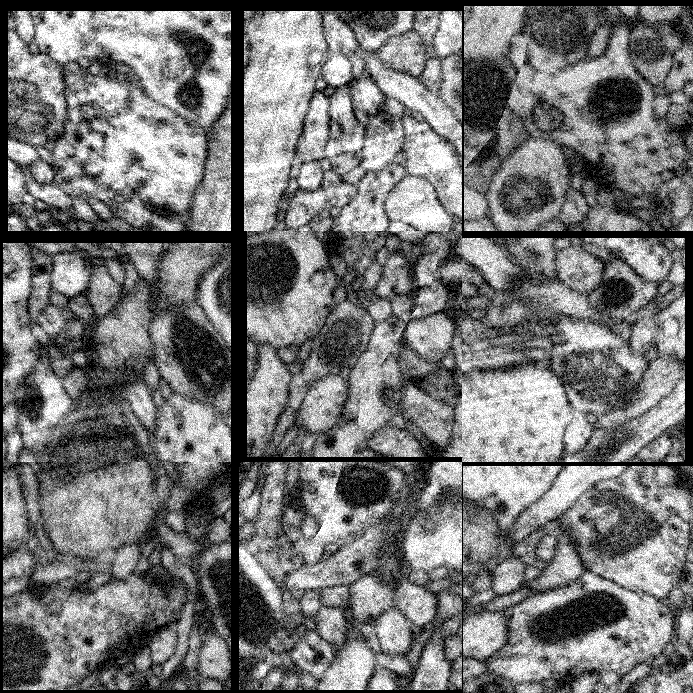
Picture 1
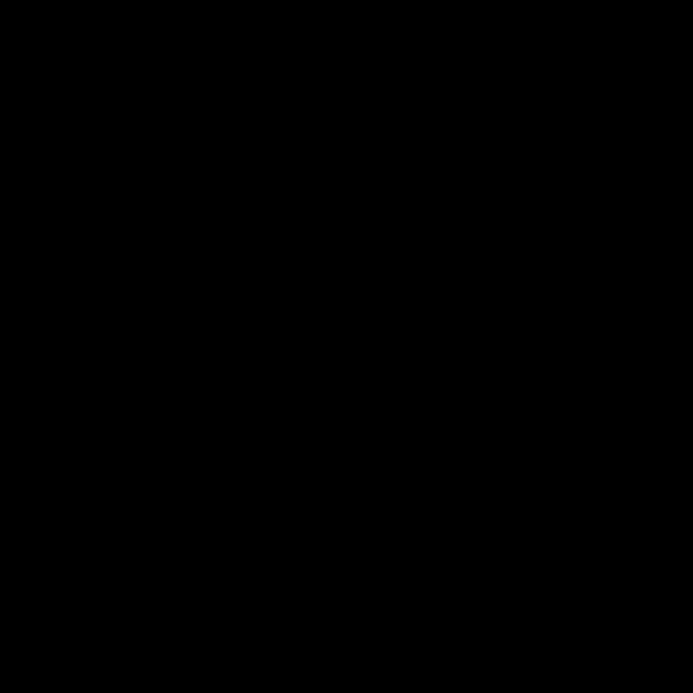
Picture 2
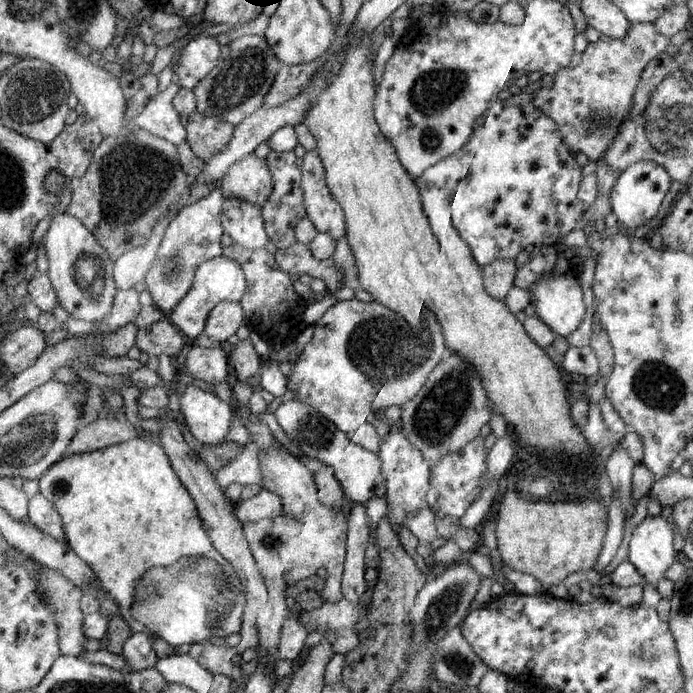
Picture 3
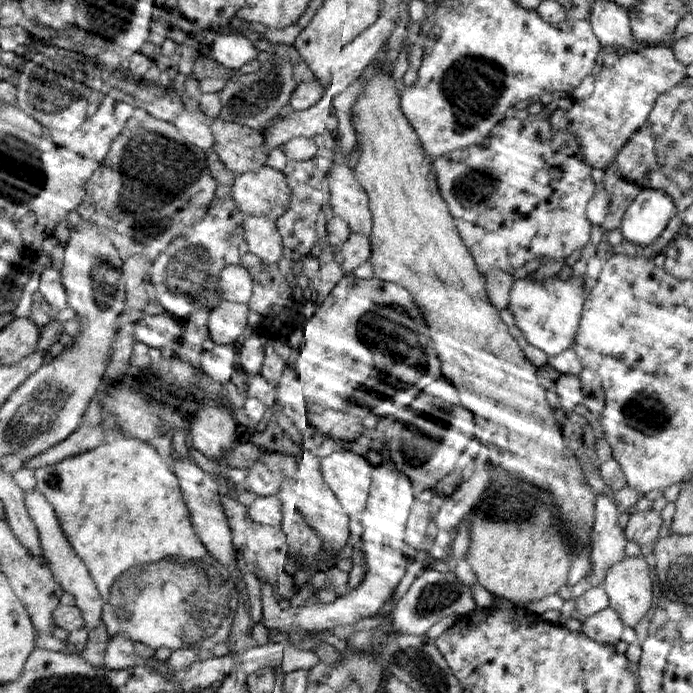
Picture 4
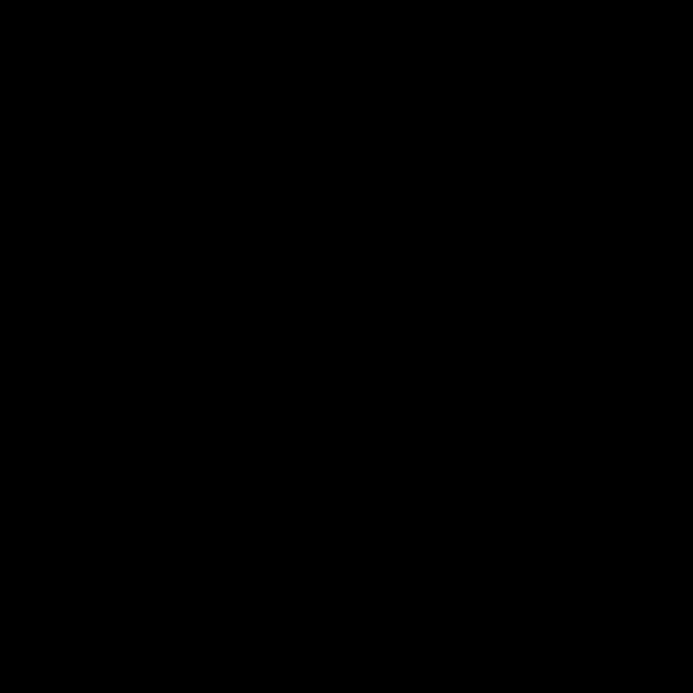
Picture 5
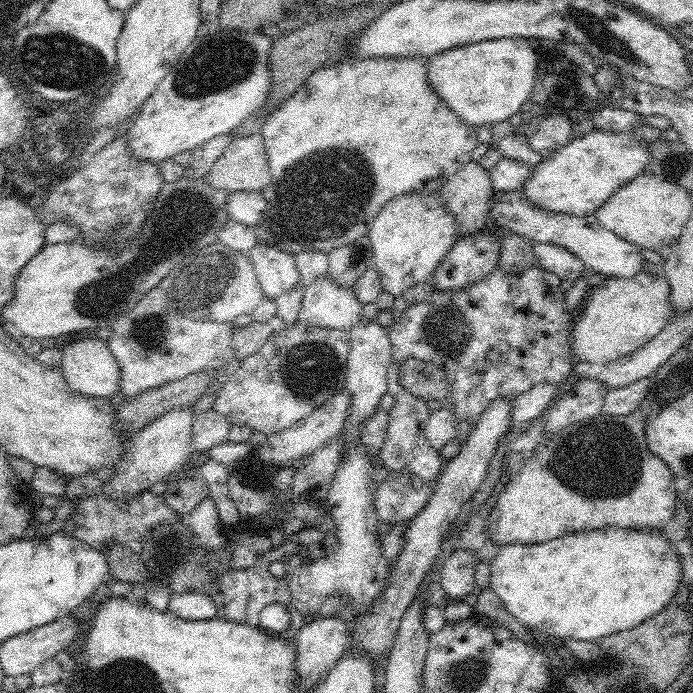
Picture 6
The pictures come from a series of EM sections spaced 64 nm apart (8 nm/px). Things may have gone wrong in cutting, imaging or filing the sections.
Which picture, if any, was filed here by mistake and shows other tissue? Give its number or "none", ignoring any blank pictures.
6

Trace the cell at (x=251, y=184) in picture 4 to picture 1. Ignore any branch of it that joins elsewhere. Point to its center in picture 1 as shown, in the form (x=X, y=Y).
(x=366, y=99)

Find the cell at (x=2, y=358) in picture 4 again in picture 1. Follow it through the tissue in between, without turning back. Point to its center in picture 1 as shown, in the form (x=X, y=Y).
(x=575, y=269)

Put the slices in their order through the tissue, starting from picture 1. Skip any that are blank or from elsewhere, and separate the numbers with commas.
1, 3, 4

